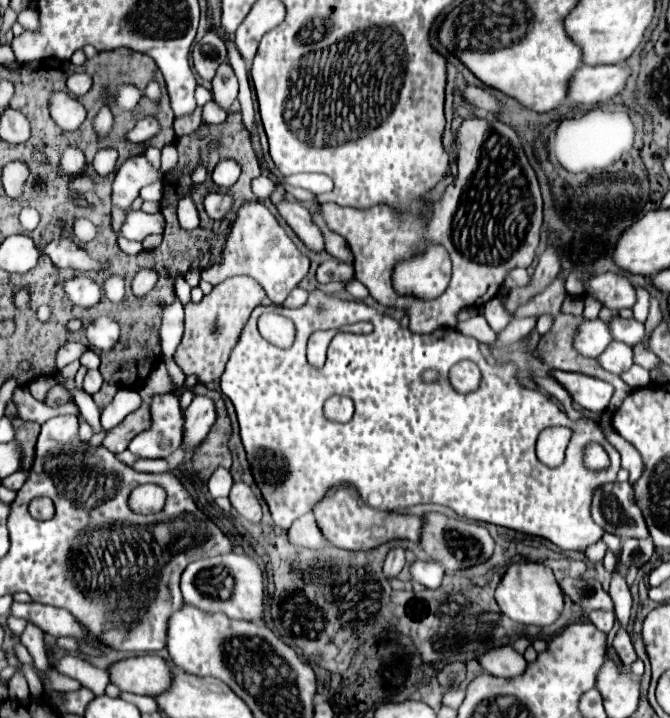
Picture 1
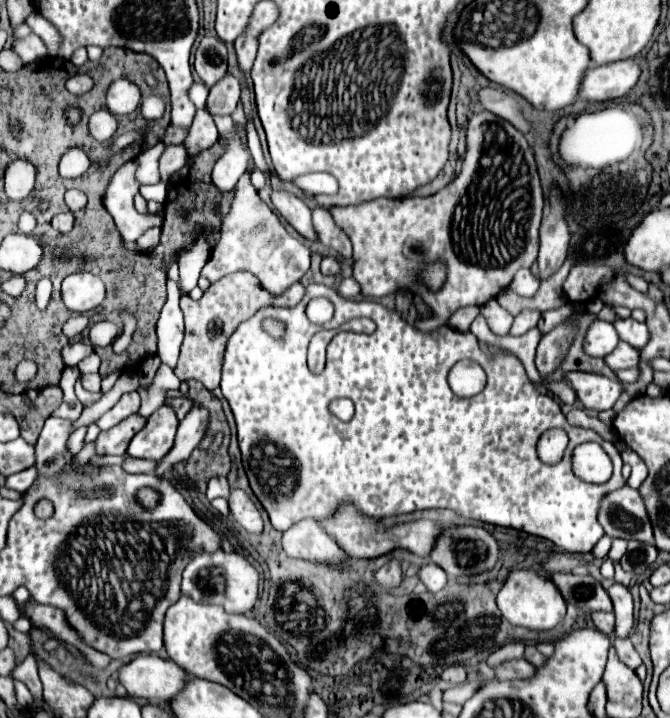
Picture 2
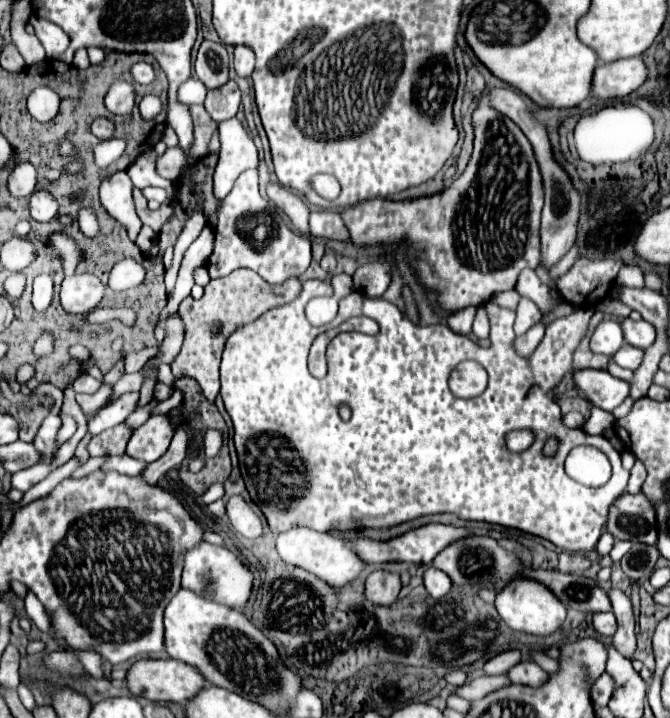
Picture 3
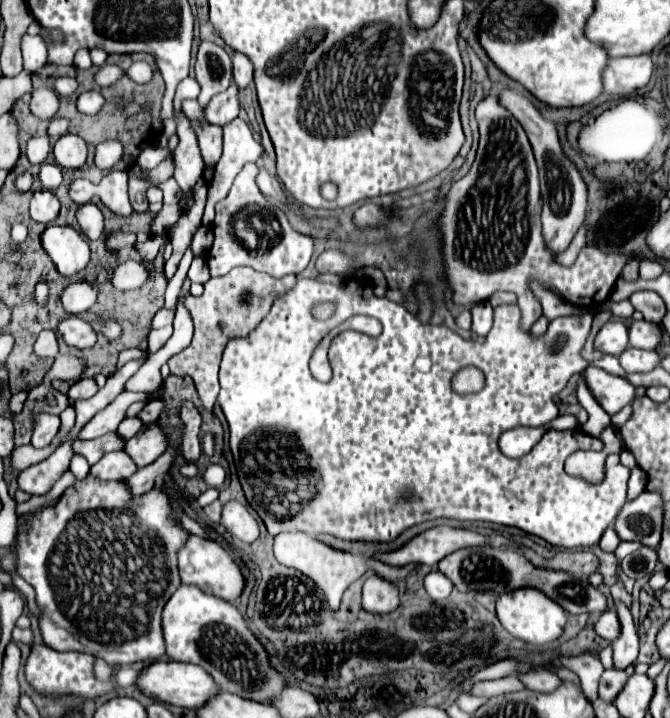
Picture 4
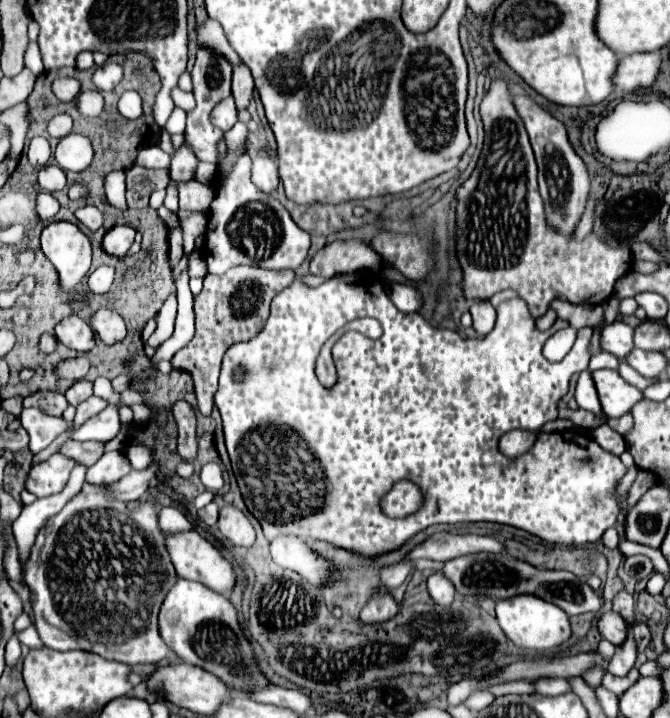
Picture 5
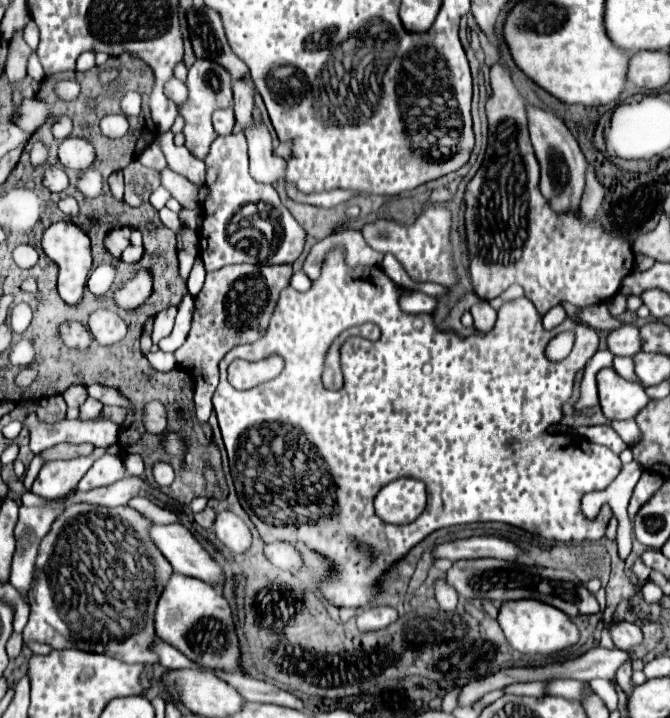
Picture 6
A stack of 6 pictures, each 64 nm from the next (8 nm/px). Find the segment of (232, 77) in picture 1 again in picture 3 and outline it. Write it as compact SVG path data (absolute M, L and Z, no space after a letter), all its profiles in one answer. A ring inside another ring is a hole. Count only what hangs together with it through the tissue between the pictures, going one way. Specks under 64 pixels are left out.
M228 80L228 84L224 84L216 90L210 90L206 96L206 102L204 102L206 112L216 122L234 118L238 112L238 106L240 106L240 90L234 80Z

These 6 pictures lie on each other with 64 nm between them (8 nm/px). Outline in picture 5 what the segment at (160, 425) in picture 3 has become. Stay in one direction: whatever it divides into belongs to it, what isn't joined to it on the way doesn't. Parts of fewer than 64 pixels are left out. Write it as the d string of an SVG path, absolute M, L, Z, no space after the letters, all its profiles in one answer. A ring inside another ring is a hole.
M130 444L130 446L126 448L126 456L130 458L134 470L144 470L144 468L150 466L152 460L154 460L152 448L146 446L146 444Z

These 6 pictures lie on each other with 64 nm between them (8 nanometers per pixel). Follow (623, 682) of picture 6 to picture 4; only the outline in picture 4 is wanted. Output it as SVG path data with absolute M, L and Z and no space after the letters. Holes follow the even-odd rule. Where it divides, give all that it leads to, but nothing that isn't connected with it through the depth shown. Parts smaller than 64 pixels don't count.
M614 602L614 606L616 606L616 614L618 614L622 632L612 642L612 650L614 650L614 662L616 662L618 670L624 670L626 666L636 662L636 656L638 656L638 634L636 634L636 626L634 626L630 608L624 602Z

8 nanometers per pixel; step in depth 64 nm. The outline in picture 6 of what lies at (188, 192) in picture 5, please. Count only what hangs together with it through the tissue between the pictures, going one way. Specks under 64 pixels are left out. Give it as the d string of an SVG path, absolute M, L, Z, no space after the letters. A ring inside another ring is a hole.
M170 168L162 170L162 186L166 190L172 192L172 196L180 202L182 208L200 208L206 200L206 186L196 186L190 180L186 180L184 176L172 172Z

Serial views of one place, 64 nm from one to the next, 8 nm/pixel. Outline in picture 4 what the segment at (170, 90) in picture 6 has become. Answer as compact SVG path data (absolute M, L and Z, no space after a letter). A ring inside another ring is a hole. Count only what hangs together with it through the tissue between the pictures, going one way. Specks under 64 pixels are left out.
M186 100L184 104L182 104L182 110L186 112L186 116L192 120L198 120L198 122L206 122L206 116L202 114L202 106L196 102L196 100Z

